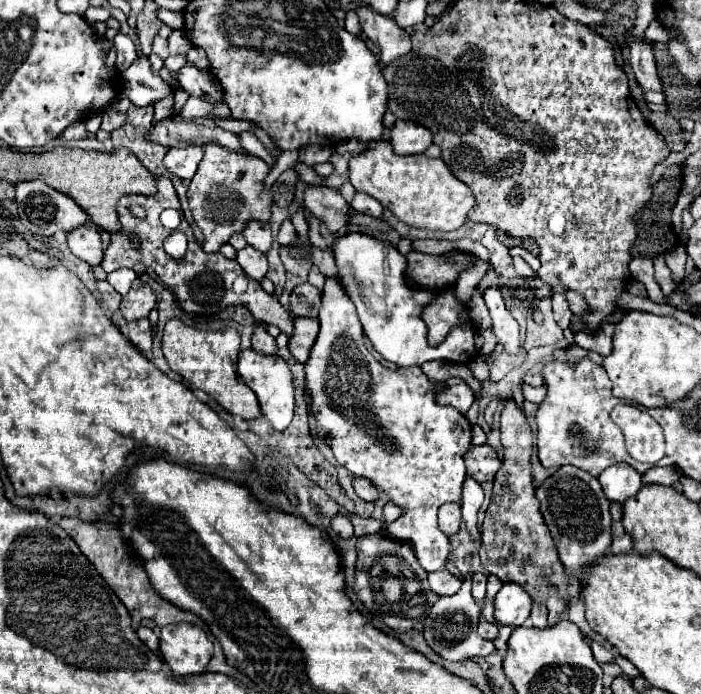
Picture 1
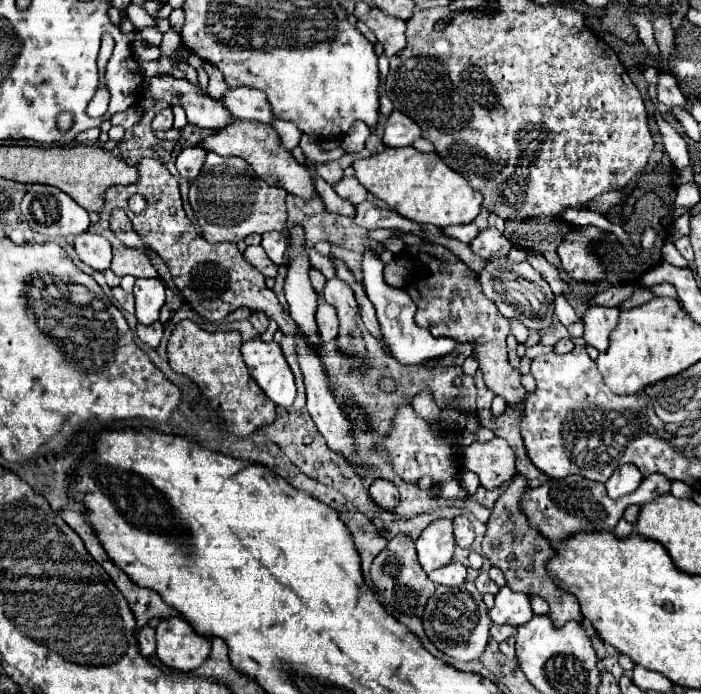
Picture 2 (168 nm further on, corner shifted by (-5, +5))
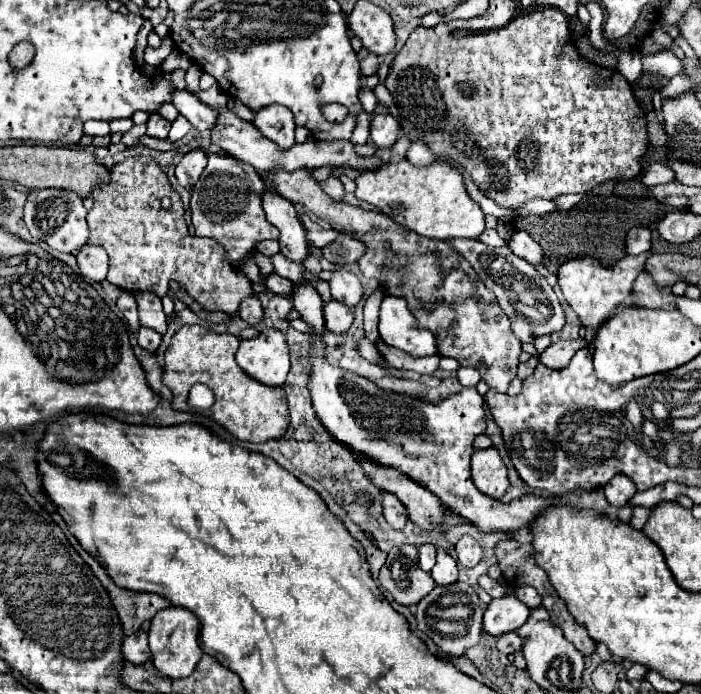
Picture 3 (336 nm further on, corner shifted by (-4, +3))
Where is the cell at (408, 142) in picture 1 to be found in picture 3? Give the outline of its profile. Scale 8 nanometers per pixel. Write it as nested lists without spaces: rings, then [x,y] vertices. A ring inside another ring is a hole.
[[[376,112],[374,118],[372,118],[372,124],[370,124],[370,140],[378,148],[388,148],[396,142],[398,136],[400,136],[398,120],[392,114]]]

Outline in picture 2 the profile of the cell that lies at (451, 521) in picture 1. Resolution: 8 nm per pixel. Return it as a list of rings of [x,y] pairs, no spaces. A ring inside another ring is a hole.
[[[455,516],[453,518],[453,530],[455,530],[453,532],[455,534],[455,540],[457,540],[457,544],[461,548],[471,546],[471,542],[475,538],[475,532],[473,532],[473,526],[471,526],[471,522],[469,522],[467,516]]]

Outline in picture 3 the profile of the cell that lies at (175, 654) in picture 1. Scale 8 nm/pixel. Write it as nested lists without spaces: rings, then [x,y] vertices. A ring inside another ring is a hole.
[[[170,606],[170,608],[158,612],[152,618],[150,632],[148,632],[154,666],[166,678],[186,678],[186,676],[190,676],[190,672],[194,672],[198,660],[202,658],[202,650],[198,646],[198,634],[200,634],[200,622],[190,610]]]

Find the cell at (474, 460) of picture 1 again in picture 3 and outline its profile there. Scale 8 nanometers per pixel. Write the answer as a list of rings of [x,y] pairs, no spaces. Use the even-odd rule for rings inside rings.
[[[496,448],[474,452],[470,468],[472,468],[472,482],[482,494],[496,500],[504,496],[510,482],[508,482],[506,466]]]

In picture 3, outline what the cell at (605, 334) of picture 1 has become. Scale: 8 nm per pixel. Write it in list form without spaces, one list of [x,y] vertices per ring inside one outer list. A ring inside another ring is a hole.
[[[646,254],[624,256],[612,268],[604,268],[592,256],[568,260],[558,270],[558,286],[560,286],[566,302],[578,314],[580,322],[584,326],[598,330],[604,324],[604,320],[618,308],[618,304],[622,304],[628,298],[628,294],[632,292],[632,284],[636,280],[636,276],[642,272],[644,260],[646,260]]]

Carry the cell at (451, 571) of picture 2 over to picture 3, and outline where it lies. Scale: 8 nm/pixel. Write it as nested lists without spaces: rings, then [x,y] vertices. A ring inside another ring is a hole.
[[[438,548],[438,560],[436,560],[436,566],[432,568],[430,574],[438,586],[454,584],[458,580],[458,564],[456,564],[456,560],[450,558],[448,552]]]

